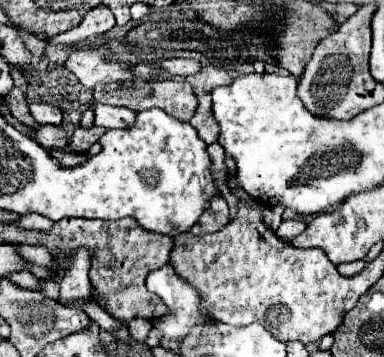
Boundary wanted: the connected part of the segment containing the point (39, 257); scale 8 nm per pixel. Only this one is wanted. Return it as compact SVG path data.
M16 246L16 250L22 254L22 258L26 258L28 262L34 262L38 266L44 266L48 270L56 270L50 252L44 246Z

